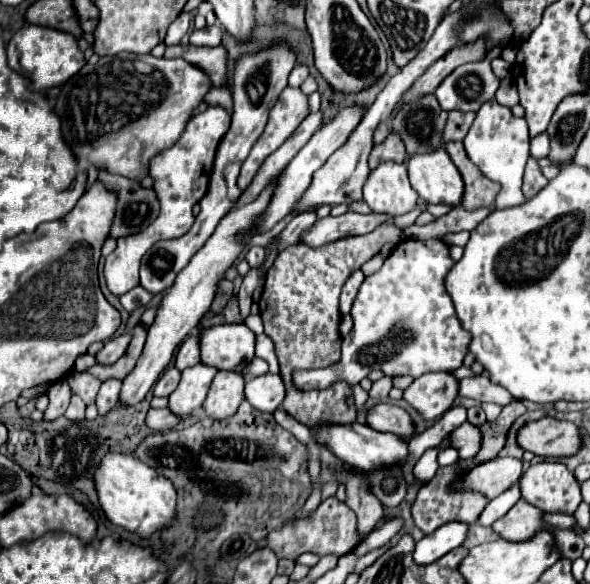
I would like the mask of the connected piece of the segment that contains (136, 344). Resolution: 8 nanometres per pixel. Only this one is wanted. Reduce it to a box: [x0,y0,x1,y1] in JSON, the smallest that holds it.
[89,325,147,381]

